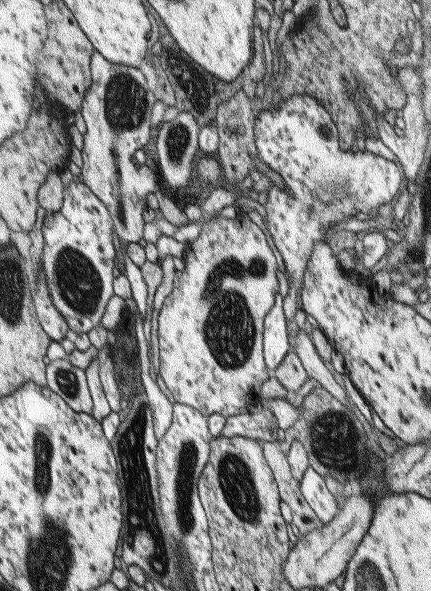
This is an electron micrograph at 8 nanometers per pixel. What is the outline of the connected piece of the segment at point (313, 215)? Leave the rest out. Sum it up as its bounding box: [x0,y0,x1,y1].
[253,94,403,325]

